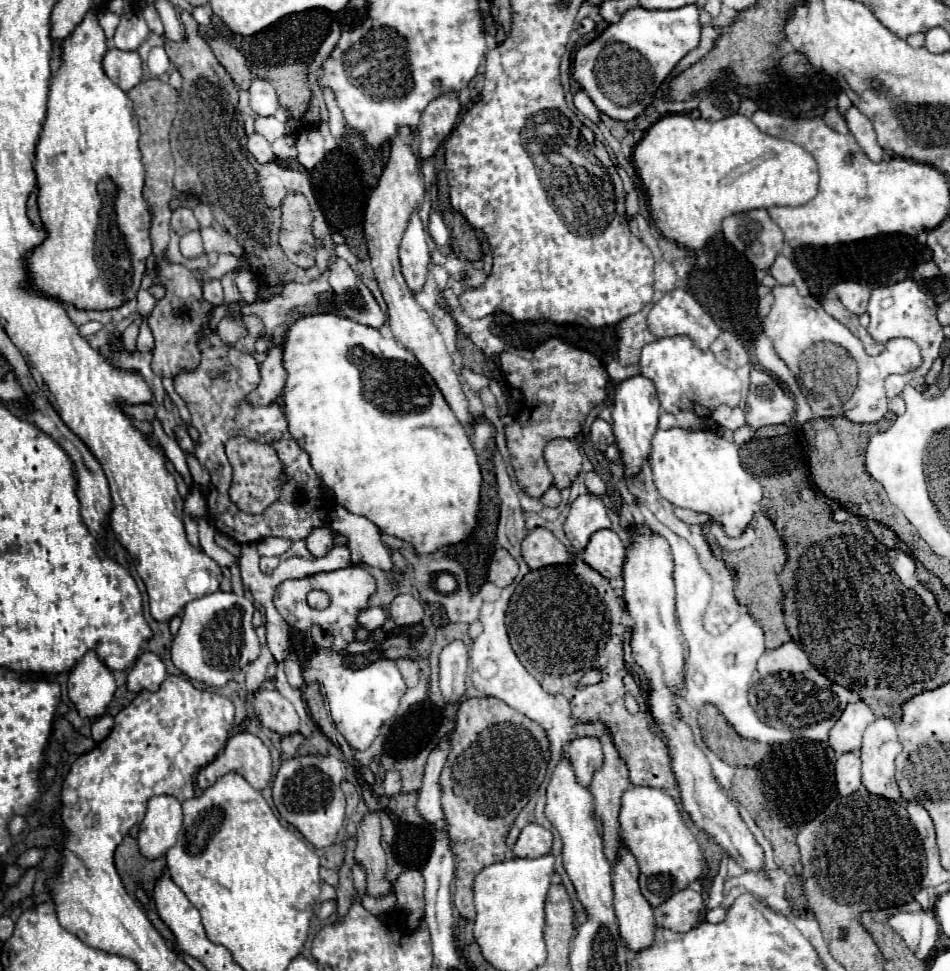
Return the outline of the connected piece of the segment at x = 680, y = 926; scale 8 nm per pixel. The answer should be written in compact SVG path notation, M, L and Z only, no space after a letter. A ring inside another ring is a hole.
M680 889L676 895L668 897L660 907L654 909L654 919L658 927L668 927L670 931L684 933L696 927L700 911L704 907L702 895L694 889Z

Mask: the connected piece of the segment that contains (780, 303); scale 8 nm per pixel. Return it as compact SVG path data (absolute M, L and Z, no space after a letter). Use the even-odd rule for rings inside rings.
M776 285L772 289L772 295L774 295L774 305L772 305L770 313L762 319L764 335L772 341L778 357L796 375L796 381L800 383L800 389L804 391L814 417L816 419L818 417L848 417L854 423L880 421L888 413L886 393L884 393L886 377L892 373L908 373L922 363L916 343L910 339L892 339L886 343L888 345L886 351L882 351L876 357L870 357L870 355L866 355L862 341L858 337L854 337L848 327L844 327L840 321L830 317L818 303L818 299L802 297L796 291L796 287L782 287L782 285Z

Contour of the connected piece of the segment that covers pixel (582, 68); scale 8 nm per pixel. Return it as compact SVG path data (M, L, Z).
M696 5L672 11L648 11L644 7L632 7L620 17L618 23L612 23L598 39L578 49L572 63L572 77L588 93L588 97L592 99L592 103L600 113L606 113L614 121L626 123L640 117L646 111L646 107L652 105L656 89L674 71L680 59L698 47L698 43L700 43L700 21Z

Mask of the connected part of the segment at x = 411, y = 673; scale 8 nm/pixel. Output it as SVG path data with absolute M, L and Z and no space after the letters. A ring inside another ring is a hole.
M400 659L398 661L398 669L406 681L406 685L410 687L410 677L418 677L418 663L416 661L406 661L406 659Z

